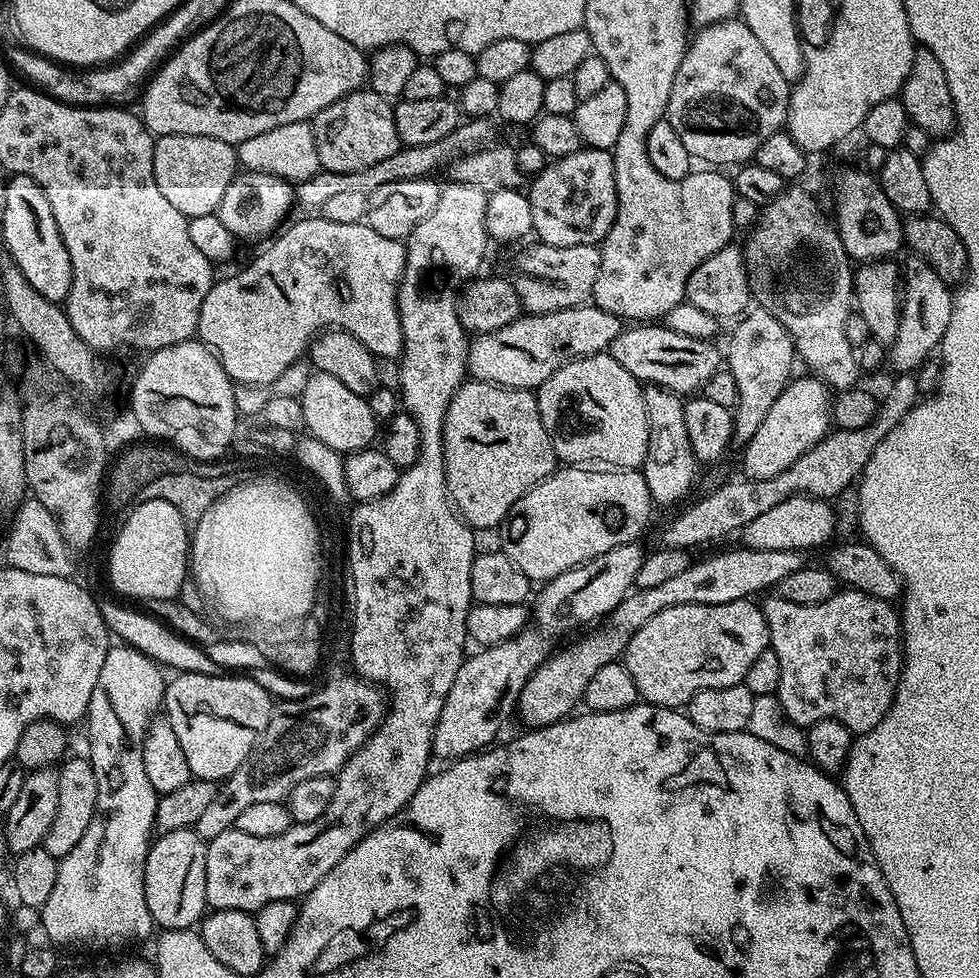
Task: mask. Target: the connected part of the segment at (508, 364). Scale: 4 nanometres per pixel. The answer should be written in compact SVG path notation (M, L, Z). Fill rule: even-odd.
M589 302L579 308L567 308L543 314L521 314L502 330L479 333L468 345L468 376L503 388L539 389L564 364L581 356L607 352L610 342L618 338L620 317Z

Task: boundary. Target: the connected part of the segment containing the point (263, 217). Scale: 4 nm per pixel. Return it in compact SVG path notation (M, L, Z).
M244 170L232 179L230 186L226 186L226 194L222 194L215 215L237 241L243 242L256 240L259 236L271 237L289 219L288 212L290 216L293 208L294 188L289 181L274 174Z

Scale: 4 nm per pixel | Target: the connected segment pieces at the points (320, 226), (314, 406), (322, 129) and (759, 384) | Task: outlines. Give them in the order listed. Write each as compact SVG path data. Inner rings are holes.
M319 214L313 215L311 218L300 218L295 222L297 224L289 223L287 227L271 241L273 244L270 245L261 256L254 257L252 264L246 265L241 272L236 272L233 276L226 277L225 280L217 279L215 283L213 283L212 288L206 294L206 298L202 302L202 310L198 314L198 326L196 327L196 331L199 339L203 340L204 343L216 353L216 357L222 362L226 374L237 385L264 384L264 386L271 386L278 378L278 374L282 374L282 370L286 370L286 366L301 363L303 356L300 355L302 355L303 352L305 355L305 353L309 351L312 341L315 340L321 332L327 332L329 330L339 330L354 334L354 338L358 338L358 342L362 342L362 346L366 346L376 357L399 361L404 350L404 335L402 334L402 322L398 314L398 304L400 282L404 274L405 245L399 240L386 238L382 234L378 234L378 230L374 230L366 222L358 224L330 222Z
M313 371L310 382L306 382L306 390L298 397L304 415L304 428L316 436L326 446L341 454L362 451L373 443L378 436L378 421L370 410L367 399L354 390L350 390L338 378L330 378L330 374Z
M371 90L351 92L338 102L326 106L314 118L316 145L320 166L326 172L353 172L366 170L382 158L390 158L402 147L398 130L394 130L393 105Z
M759 306L753 307L751 310L745 311L735 321L735 324L736 329L733 330L732 337L728 340L728 352L726 348L726 371L731 376L731 387L734 389L732 439L737 445L745 446L757 433L758 426L765 421L770 406L777 401L778 396L793 379L792 363L797 363L798 357L786 326L782 326L782 322L778 322L778 318L774 318L774 314L770 314L766 309Z

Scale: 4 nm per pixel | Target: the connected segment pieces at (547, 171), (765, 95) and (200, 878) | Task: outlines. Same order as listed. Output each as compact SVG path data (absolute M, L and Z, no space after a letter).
M584 146L574 154L555 157L551 162L545 163L544 169L538 175L531 177L526 191L534 221L532 231L535 239L541 244L550 246L599 245L606 238L606 234L610 234L610 226L614 226L616 221L618 198L614 182L614 158L607 148Z
M742 19L705 24L697 32L700 33L691 37L688 49L684 52L678 74L674 74L666 119L670 126L674 126L674 130L678 130L678 138L682 138L686 150L690 150L697 161L705 160L708 166L739 166L749 163L755 157L758 146L762 146L770 134L785 127L790 82L782 76L773 59L766 54L765 47Z
M195 827L161 833L152 841L144 867L146 906L157 929L192 928L208 908L206 898L206 850L208 845Z

